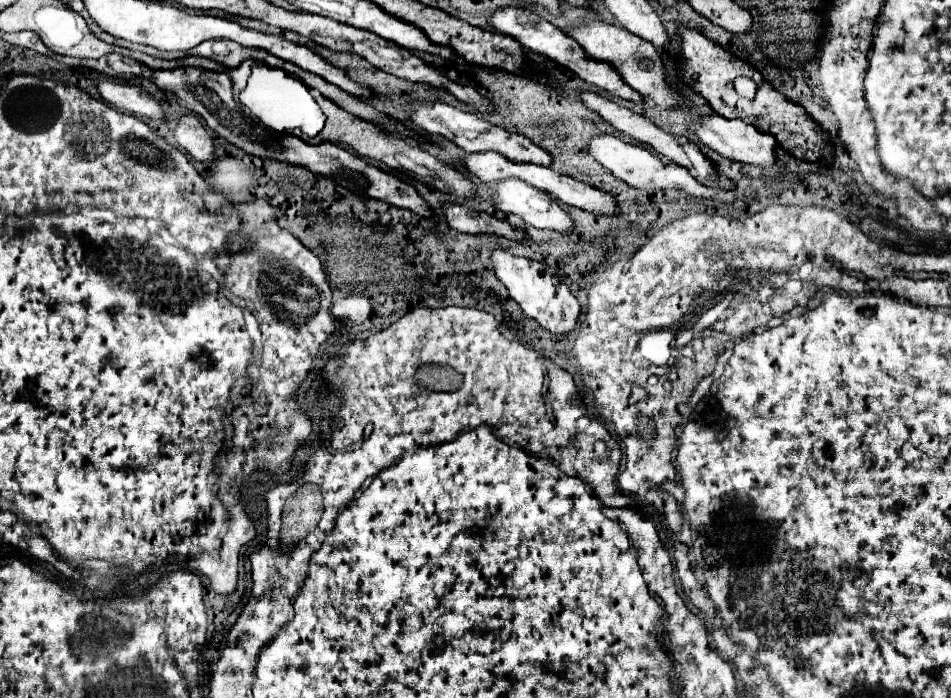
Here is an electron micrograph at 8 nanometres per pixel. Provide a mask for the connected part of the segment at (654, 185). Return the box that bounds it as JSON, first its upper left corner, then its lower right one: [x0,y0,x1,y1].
[588,136,702,196]

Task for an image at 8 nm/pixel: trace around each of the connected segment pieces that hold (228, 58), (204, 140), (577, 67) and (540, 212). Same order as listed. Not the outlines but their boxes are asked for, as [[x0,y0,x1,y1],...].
[[192,40,318,88],[174,114,216,162],[490,8,644,102],[494,180,574,234]]

